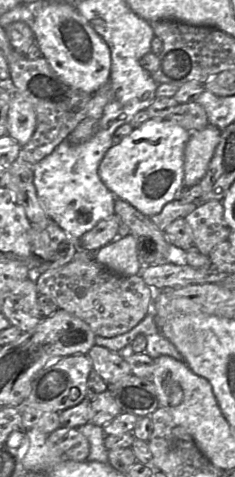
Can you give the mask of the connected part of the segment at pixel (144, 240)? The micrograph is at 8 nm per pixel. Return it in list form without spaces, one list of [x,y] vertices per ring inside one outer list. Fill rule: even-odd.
[[[115,198],[114,211],[125,223],[137,243],[140,269],[150,265],[167,263],[170,244],[164,231],[160,230],[148,216],[123,199]]]

